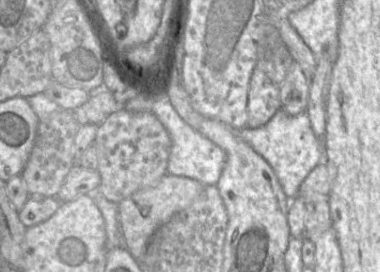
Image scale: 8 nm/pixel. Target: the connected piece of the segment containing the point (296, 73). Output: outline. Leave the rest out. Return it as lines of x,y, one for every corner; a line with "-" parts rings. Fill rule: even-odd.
294,61
289,72
281,84
281,108
289,115
306,112
309,100
311,81
302,71
300,65

